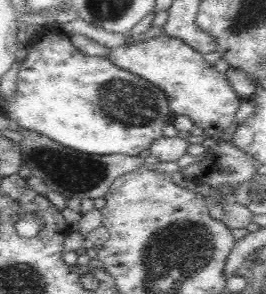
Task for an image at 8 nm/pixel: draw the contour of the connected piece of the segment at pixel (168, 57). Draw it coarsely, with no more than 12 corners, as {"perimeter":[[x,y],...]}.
{"perimeter":[[164,33],[105,59],[165,90],[207,136],[242,100],[225,73]]}

